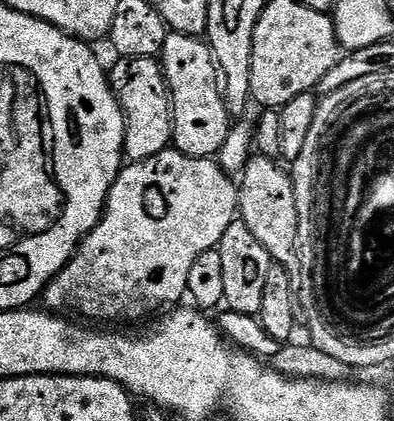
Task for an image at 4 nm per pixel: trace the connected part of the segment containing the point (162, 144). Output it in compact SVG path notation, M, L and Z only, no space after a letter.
M120 57L117 65L110 69L112 93L118 99L124 113L124 156L129 162L154 159L173 144L172 139L172 95L168 92L168 80L164 78L163 64L155 57Z

